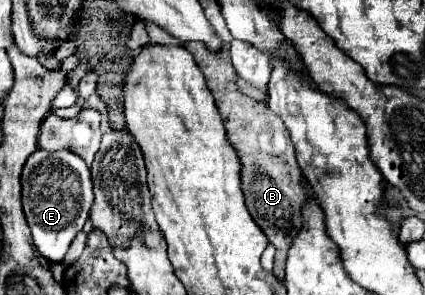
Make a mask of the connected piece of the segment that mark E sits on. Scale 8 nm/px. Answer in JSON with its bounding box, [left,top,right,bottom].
[21,149,95,263]

